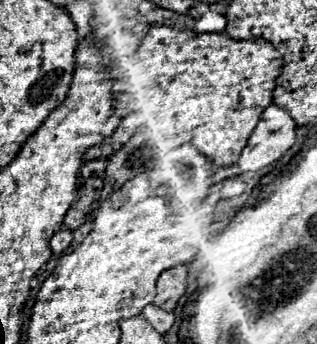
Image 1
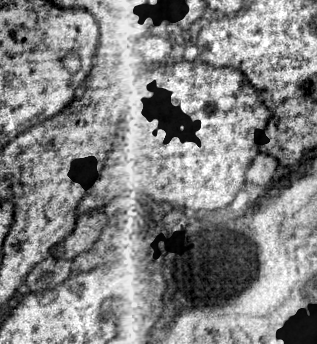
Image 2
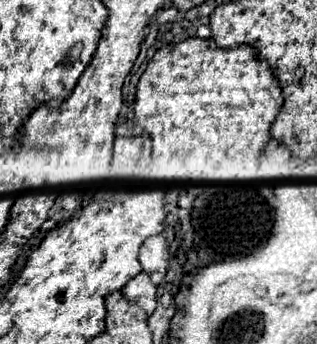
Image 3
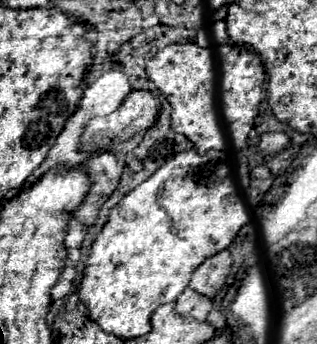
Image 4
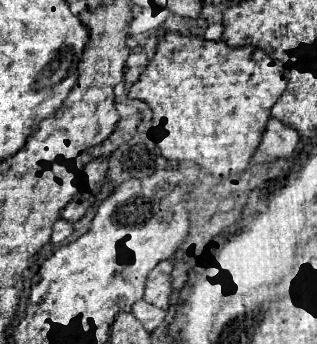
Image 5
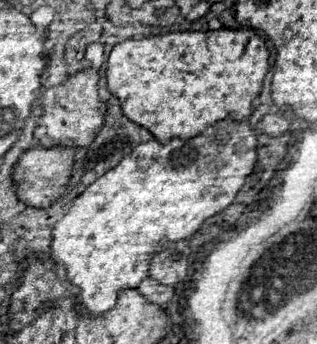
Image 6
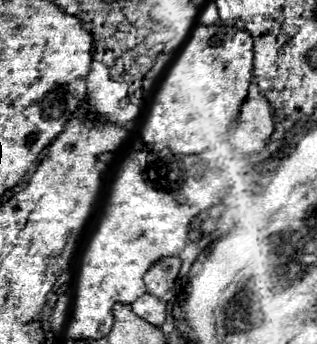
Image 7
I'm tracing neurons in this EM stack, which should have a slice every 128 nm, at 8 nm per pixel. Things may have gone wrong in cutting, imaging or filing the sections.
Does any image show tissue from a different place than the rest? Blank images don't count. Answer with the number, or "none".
none

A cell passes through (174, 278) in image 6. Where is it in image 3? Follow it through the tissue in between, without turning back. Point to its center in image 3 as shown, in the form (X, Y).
(155, 258)

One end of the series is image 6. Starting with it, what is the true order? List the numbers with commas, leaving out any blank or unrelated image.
6, 4, 7, 1, 5, 3, 2

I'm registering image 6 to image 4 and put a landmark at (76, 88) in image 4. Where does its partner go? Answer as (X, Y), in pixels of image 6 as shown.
(40, 76)

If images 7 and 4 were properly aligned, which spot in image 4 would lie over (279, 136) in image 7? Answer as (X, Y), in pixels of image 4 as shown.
(292, 156)

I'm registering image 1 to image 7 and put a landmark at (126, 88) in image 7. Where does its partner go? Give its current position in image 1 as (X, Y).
(108, 78)

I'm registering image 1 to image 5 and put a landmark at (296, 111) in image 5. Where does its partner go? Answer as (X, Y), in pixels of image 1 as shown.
(293, 104)

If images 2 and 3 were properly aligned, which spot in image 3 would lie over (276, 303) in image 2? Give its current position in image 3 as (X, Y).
(296, 263)

